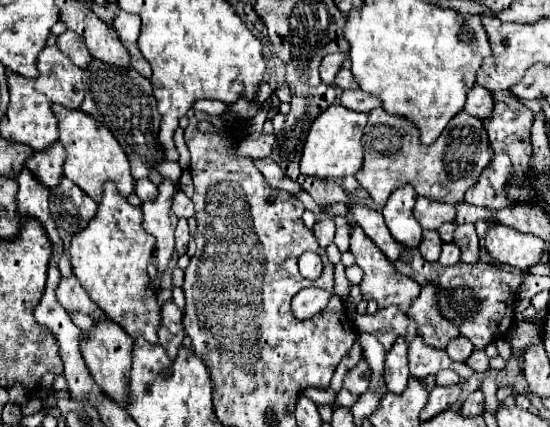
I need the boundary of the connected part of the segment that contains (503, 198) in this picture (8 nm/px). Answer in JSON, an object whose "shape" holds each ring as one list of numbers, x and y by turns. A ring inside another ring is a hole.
{"shape":[[496,154,492,164,480,174,478,182,466,192,464,200,474,206,486,208,504,208,512,202,508,200,504,186,512,174,512,164,506,154]]}

